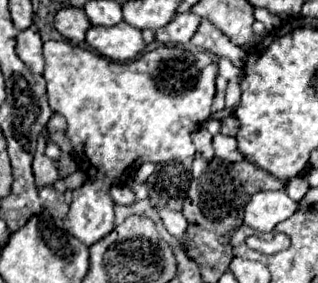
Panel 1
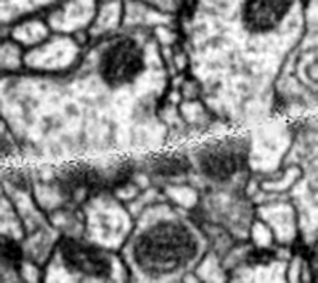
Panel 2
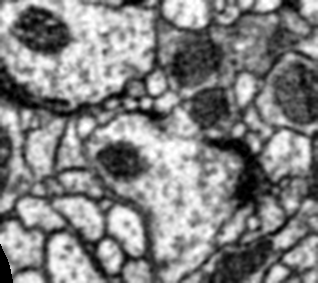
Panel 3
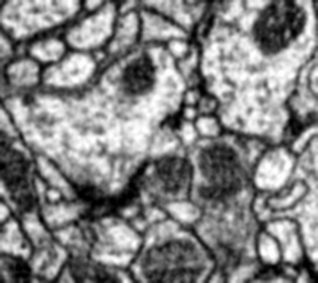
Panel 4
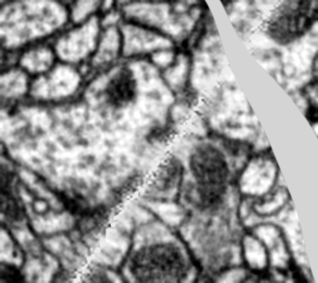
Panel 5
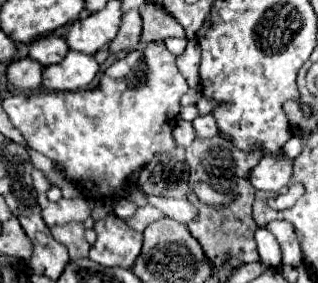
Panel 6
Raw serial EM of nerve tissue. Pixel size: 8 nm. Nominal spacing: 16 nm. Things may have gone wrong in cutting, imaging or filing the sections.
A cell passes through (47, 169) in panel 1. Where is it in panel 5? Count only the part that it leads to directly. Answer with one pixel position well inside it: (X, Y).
(42, 225)

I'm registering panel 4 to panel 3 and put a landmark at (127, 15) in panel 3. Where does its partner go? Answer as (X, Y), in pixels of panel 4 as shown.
(280, 110)

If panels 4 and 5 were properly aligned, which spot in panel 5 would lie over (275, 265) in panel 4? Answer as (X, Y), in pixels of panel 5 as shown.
(262, 269)

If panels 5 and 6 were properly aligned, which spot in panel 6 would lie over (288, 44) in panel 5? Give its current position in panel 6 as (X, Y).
(273, 57)

